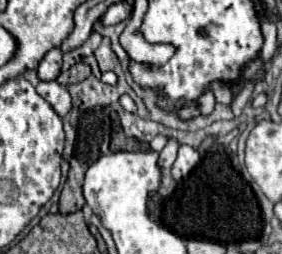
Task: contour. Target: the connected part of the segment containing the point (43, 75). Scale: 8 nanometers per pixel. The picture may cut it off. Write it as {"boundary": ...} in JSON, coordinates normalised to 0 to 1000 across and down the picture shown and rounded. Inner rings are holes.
{"boundary":[[[209,185],[181,193],[152,224],[152,240],[138,248],[138,272],[131,272],[145,319],[188,319],[188,311],[202,311],[209,280],[216,280],[216,224],[223,224],[223,201]]]}

